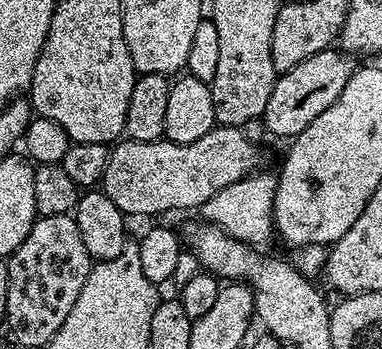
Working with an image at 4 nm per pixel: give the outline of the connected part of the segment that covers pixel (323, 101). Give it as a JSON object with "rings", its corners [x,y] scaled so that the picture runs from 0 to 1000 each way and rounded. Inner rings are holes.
{"rings":[[[866,135],[796,169],[796,181],[775,181],[775,192],[725,223],[699,312],[683,330],[683,355],[696,355],[699,375],[717,393],[780,393],[785,375],[796,375],[806,352],[817,352],[817,341],[859,318],[859,307],[869,307],[869,295],[890,284],[901,238],[911,238],[929,203],[929,189],[916,186],[914,172],[919,166],[903,149]]]}

